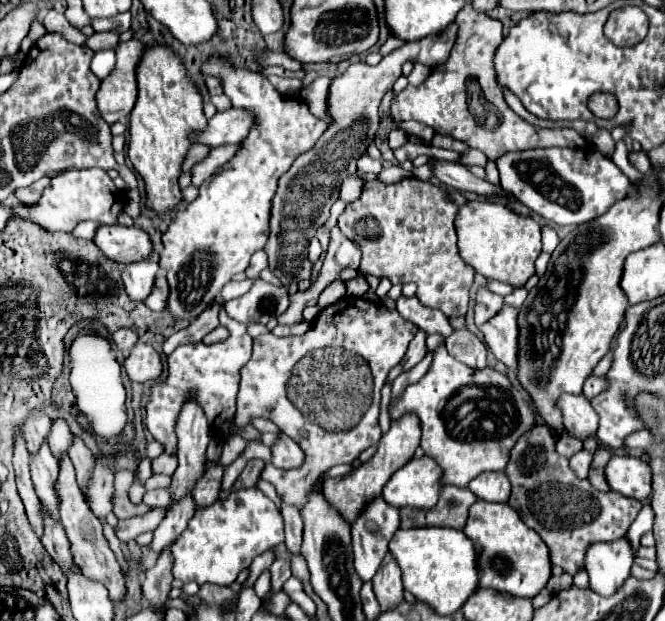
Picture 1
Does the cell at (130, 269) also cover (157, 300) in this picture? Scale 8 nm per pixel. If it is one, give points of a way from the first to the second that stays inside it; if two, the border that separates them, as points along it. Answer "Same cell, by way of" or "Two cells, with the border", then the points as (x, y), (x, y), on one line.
Two cells, with the border (144, 303), (145, 298), (149, 296), (151, 290), (153, 289), (156, 273), (158, 273), (160, 269)

